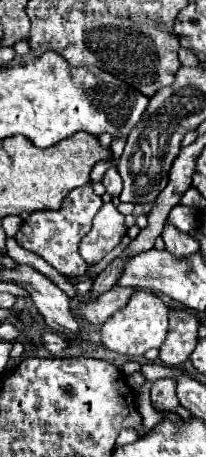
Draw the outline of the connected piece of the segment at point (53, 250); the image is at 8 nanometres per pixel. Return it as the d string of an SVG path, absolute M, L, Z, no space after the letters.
M78 187L66 195L62 201L62 207L58 211L36 211L30 213L30 217L22 223L20 231L16 233L16 241L40 257L44 257L46 263L50 263L56 271L60 271L66 277L74 275L84 275L86 273L86 263L78 253L78 245L82 237L90 231L94 215L100 211L102 199L92 191L92 187Z

